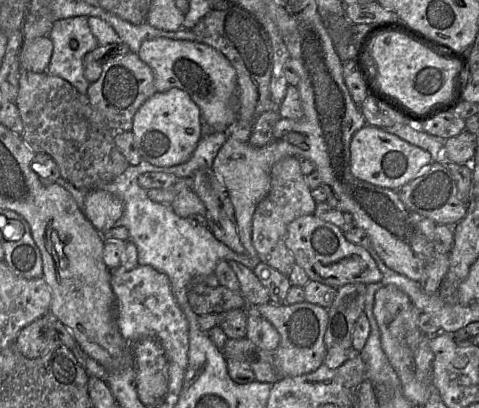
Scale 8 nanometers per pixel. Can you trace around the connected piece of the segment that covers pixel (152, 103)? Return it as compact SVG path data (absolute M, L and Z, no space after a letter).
M185 91L156 92L135 113L132 133L142 160L155 166L179 165L190 159L203 136L201 111Z

